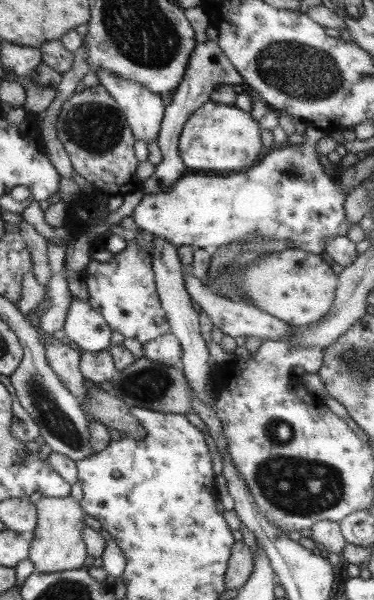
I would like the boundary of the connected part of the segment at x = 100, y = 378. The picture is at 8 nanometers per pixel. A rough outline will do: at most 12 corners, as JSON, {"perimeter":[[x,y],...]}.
{"perimeter":[[107,350],[80,352],[79,370],[89,385],[116,373]]}

